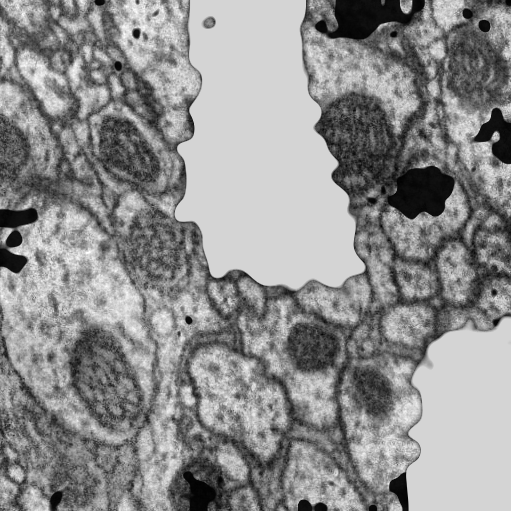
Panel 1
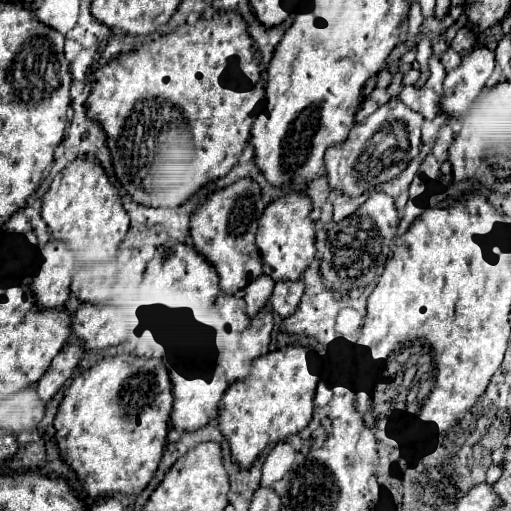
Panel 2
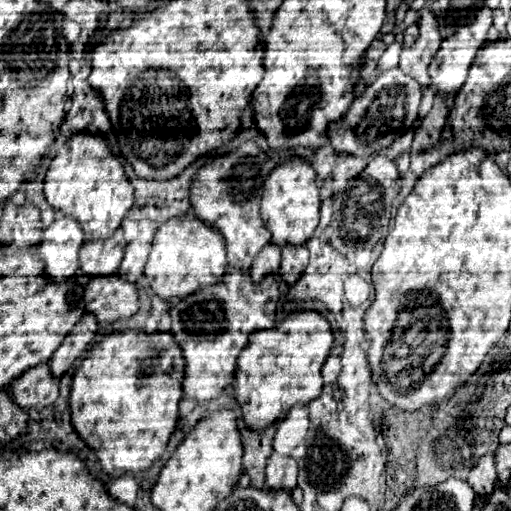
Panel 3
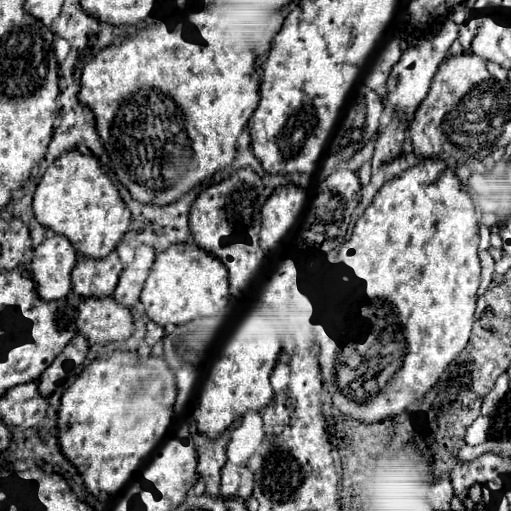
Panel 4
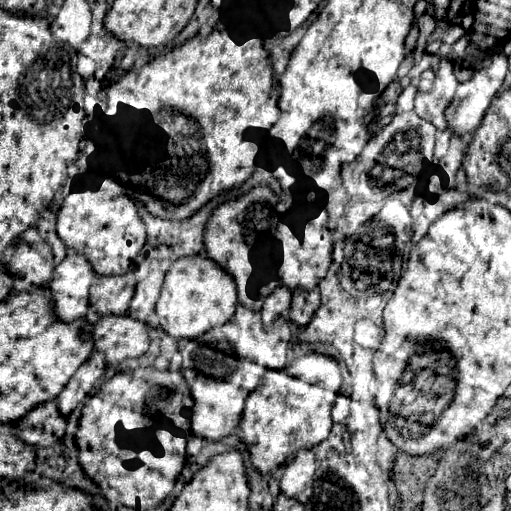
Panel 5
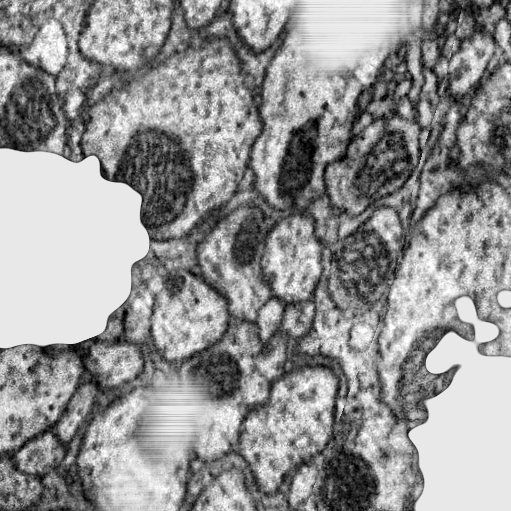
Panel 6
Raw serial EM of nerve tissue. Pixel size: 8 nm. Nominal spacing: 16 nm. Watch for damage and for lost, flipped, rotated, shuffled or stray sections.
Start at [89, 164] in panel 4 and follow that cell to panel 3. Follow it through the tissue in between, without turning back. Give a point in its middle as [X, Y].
[85, 179]

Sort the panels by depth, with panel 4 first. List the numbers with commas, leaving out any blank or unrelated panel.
4, 3, 5, 1, 2, 6

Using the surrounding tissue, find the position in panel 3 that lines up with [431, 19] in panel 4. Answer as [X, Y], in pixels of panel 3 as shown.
[468, 5]

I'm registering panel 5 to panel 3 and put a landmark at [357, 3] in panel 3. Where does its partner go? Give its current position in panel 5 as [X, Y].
[373, 45]

